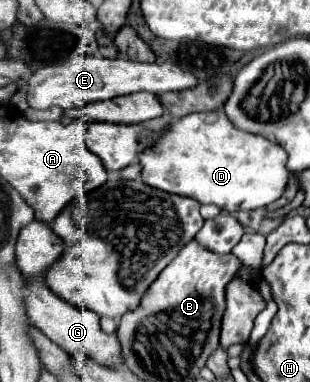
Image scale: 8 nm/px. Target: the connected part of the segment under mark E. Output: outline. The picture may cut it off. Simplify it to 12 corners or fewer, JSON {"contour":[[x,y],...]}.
{"contour":[[78,55],[34,71],[32,109],[192,89],[170,61]]}

